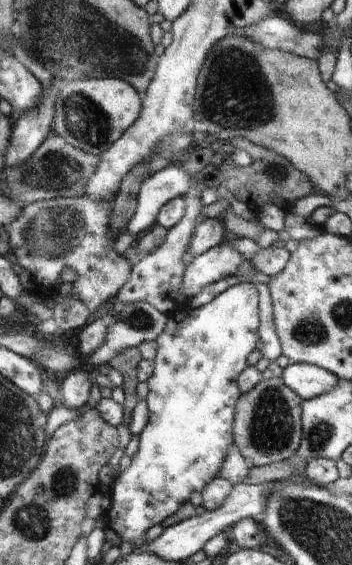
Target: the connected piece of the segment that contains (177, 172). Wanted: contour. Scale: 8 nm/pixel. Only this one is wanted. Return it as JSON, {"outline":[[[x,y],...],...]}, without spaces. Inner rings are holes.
{"outline":[[[167,165],[160,171],[150,174],[143,183],[139,206],[130,222],[129,232],[137,239],[156,224],[160,209],[189,190],[190,177],[176,165]]]}

